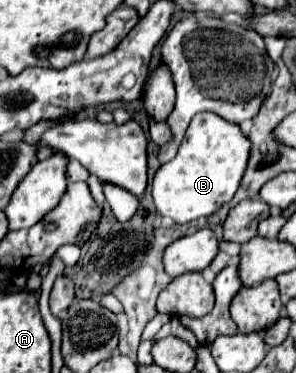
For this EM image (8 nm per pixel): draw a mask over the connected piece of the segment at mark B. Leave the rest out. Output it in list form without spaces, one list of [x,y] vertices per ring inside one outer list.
[[[213,112],[193,116],[177,156],[161,164],[153,178],[153,202],[161,216],[173,218],[177,224],[187,224],[201,216],[211,216],[223,202],[229,202],[241,182],[247,166],[249,142],[237,124],[219,118]]]

